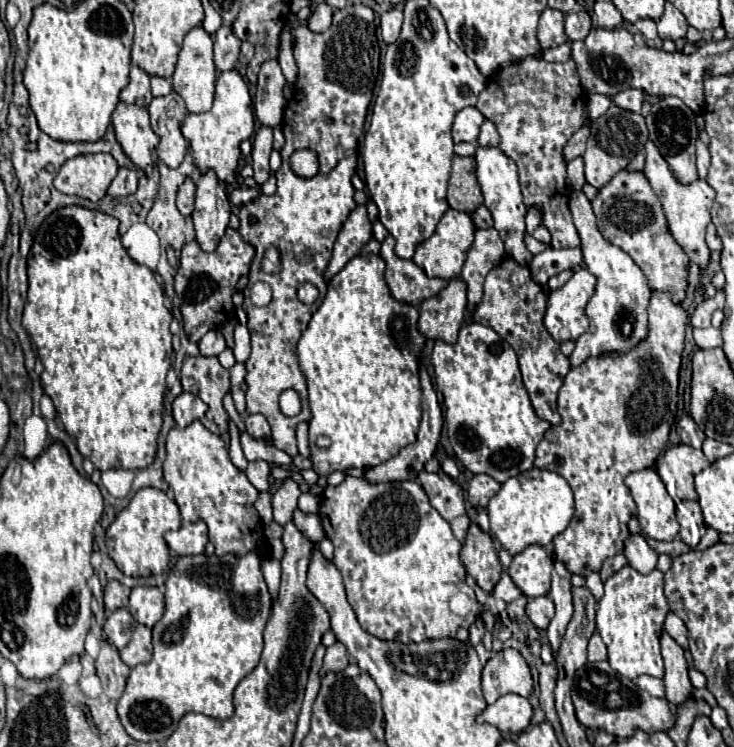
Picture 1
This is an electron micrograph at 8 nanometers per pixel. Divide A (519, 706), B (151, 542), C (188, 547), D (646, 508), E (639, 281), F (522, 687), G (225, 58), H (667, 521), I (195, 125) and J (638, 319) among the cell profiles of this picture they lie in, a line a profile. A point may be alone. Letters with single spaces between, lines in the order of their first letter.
A
B
C
D H
E J
F
G
I

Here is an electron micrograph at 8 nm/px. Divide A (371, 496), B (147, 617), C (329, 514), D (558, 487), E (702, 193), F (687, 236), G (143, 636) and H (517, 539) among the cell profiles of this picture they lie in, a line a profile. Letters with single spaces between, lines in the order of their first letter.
A C
B
D H
E F
G

